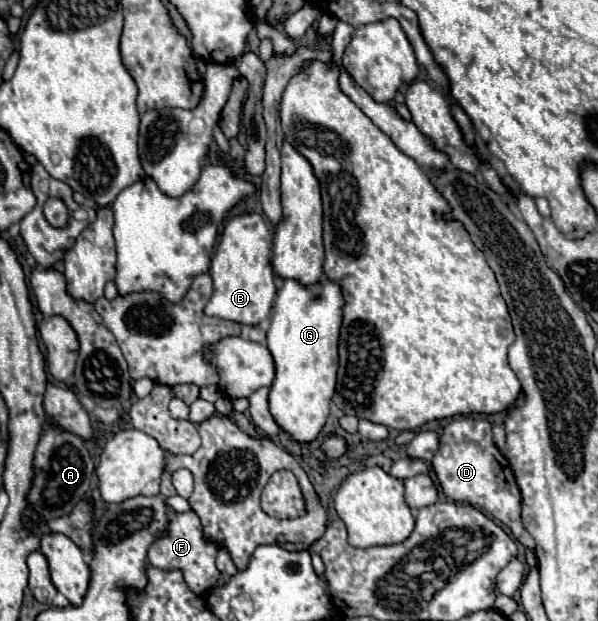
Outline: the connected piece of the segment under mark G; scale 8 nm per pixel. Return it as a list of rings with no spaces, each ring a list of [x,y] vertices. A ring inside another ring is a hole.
[[[287,279],[283,289],[277,293],[273,313],[271,313],[271,327],[267,331],[267,349],[275,361],[275,379],[269,387],[269,411],[277,425],[291,435],[297,443],[311,443],[317,439],[325,421],[329,417],[329,405],[335,393],[337,381],[337,341],[339,341],[339,327],[341,327],[341,307],[343,297],[339,285],[331,283],[329,279],[321,279],[315,285],[303,287],[293,279]]]

